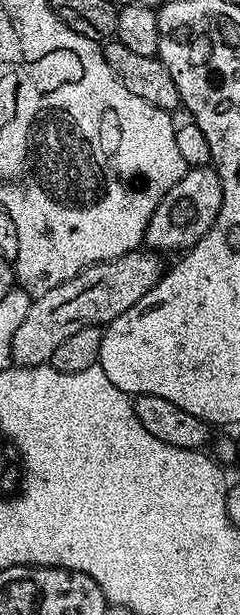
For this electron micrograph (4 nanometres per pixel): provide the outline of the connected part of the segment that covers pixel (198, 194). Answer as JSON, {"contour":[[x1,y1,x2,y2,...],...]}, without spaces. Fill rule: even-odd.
{"contour":[[212,165,194,166,186,169,179,184,167,188,167,196,159,200,151,220,147,224,144,245,154,252,177,250,184,252,201,239,215,224,219,208,223,204,223,184]]}

